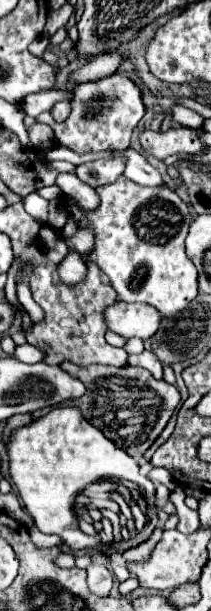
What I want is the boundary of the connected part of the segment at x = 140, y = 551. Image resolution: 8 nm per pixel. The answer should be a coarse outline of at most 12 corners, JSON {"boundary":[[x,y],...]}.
{"boundary":[[146,540],[126,550],[126,562],[144,562],[158,540]]}

